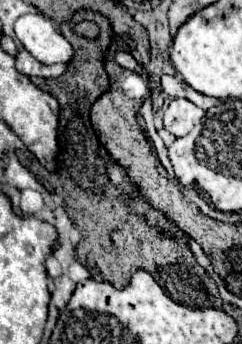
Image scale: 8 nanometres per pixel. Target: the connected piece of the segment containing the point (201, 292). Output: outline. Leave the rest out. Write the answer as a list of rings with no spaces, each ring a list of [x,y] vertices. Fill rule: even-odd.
[[[68,62],[68,70],[58,78],[32,78],[32,82],[50,92],[60,104],[60,126],[58,126],[58,156],[56,156],[56,172],[50,172],[52,182],[62,188],[62,200],[68,216],[76,224],[82,240],[76,248],[76,259],[90,272],[97,268],[104,281],[116,288],[126,288],[130,276],[140,268],[154,268],[154,278],[160,282],[160,288],[178,304],[190,308],[222,308],[222,300],[216,292],[208,292],[210,276],[196,262],[190,250],[190,238],[184,232],[176,232],[164,216],[150,216],[150,208],[138,194],[134,196],[134,184],[126,176],[126,172],[110,158],[106,148],[100,144],[92,124],[90,124],[90,106],[96,102],[100,94],[108,90],[108,76],[104,70],[104,62]]]

